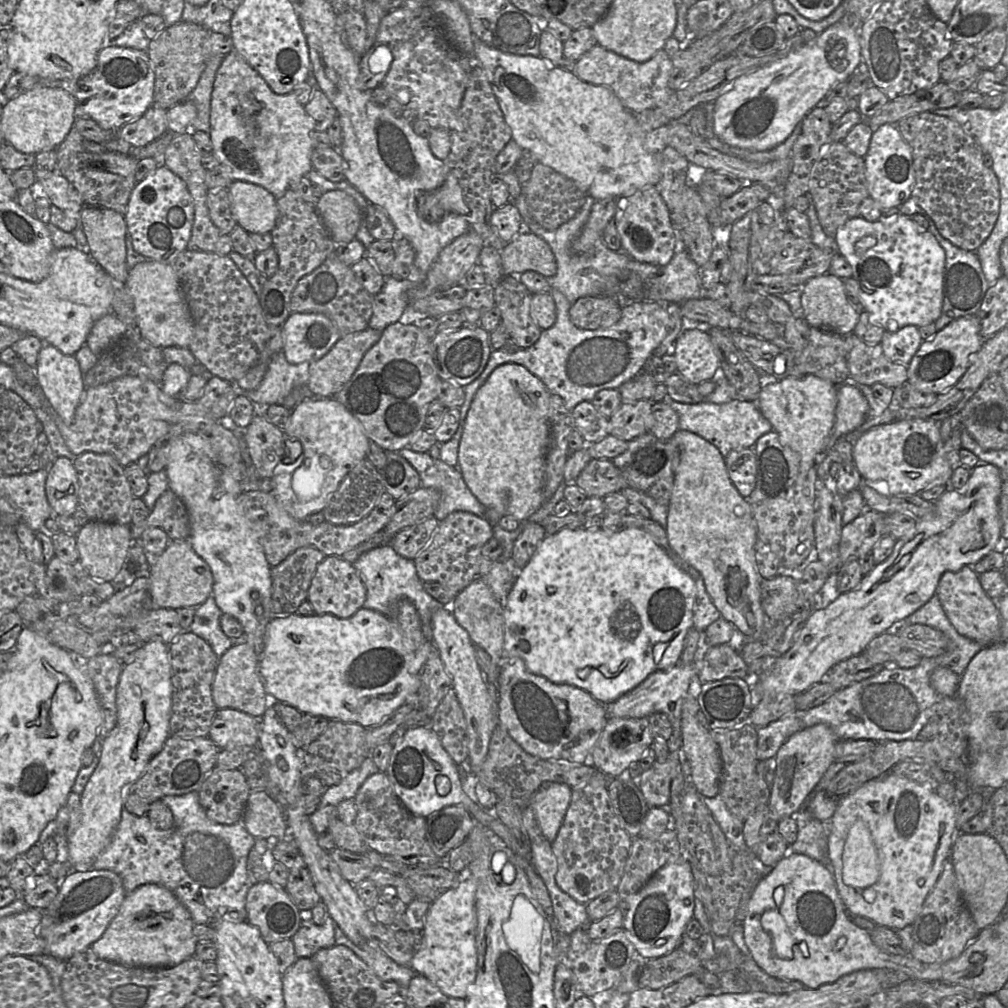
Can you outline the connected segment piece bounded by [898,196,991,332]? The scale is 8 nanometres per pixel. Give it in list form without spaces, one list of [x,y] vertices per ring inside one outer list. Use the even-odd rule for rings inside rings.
[[[912,196],[899,207],[900,210],[898,211],[900,214],[907,216],[912,216],[914,214],[923,215],[929,223],[928,230],[936,237],[946,254],[943,305],[941,315],[935,322],[937,332],[942,330],[953,320],[964,316],[976,315],[982,305],[988,289],[991,287],[985,278],[976,252],[959,248],[945,239],[938,231],[934,221],[918,205],[915,198],[912,198]]]

